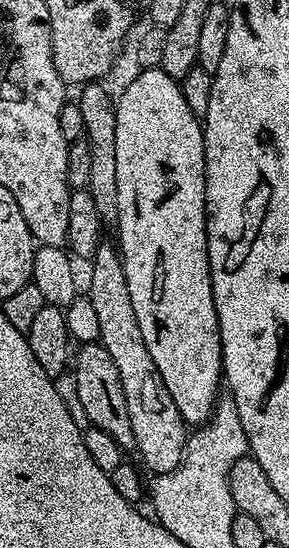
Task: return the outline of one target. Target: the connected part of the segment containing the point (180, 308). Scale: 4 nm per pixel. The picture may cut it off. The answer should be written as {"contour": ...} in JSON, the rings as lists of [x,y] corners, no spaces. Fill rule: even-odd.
{"contour":[[[144,69],[136,72],[136,77],[123,89],[123,94],[115,101],[115,118],[117,119],[117,207],[119,208],[119,241],[117,248],[123,259],[125,279],[129,283],[129,299],[133,299],[133,312],[137,314],[137,324],[141,327],[141,335],[145,338],[145,347],[149,347],[149,356],[157,363],[157,371],[161,371],[161,379],[165,379],[165,387],[169,387],[169,395],[173,395],[173,403],[177,403],[177,411],[181,411],[183,420],[188,426],[206,425],[215,411],[215,403],[220,396],[221,378],[223,376],[223,352],[221,351],[221,335],[217,323],[217,307],[213,303],[213,287],[211,286],[211,268],[207,254],[207,204],[205,203],[205,151],[203,150],[203,127],[200,118],[185,103],[183,86],[174,77],[170,77],[164,69]]]}

